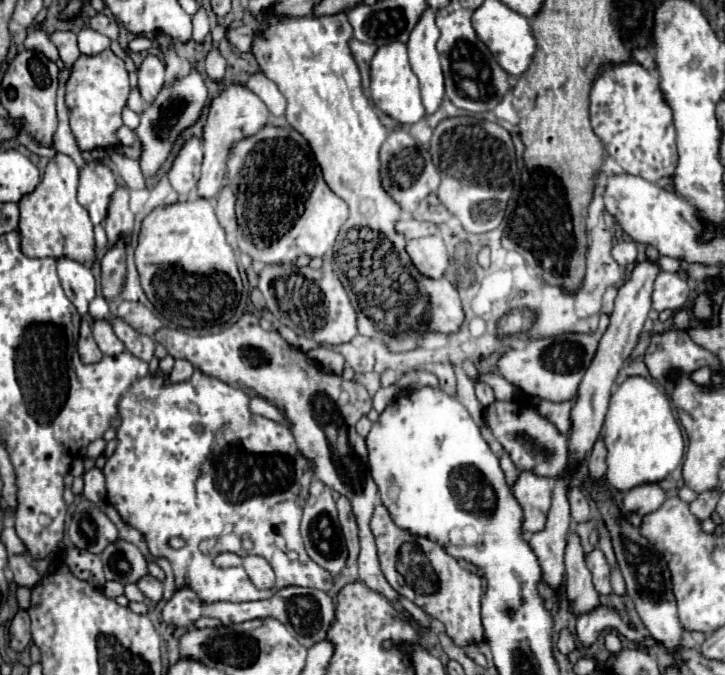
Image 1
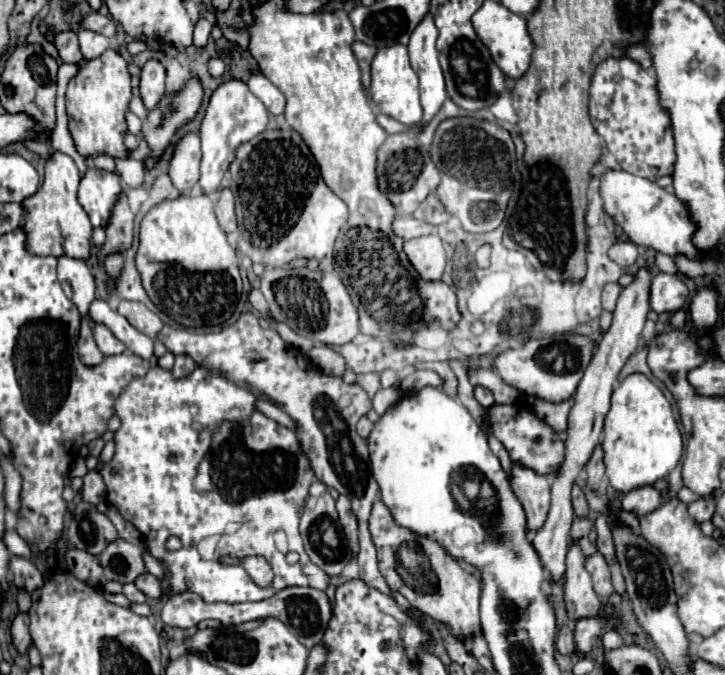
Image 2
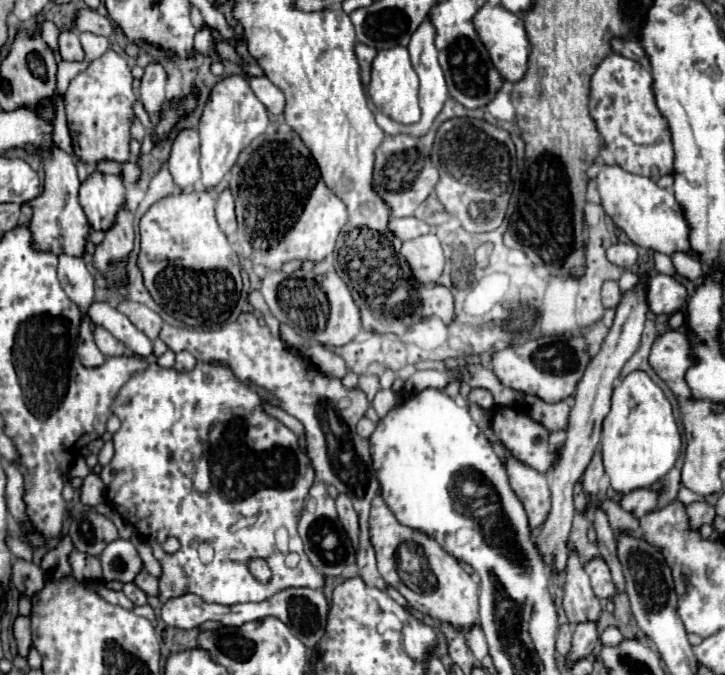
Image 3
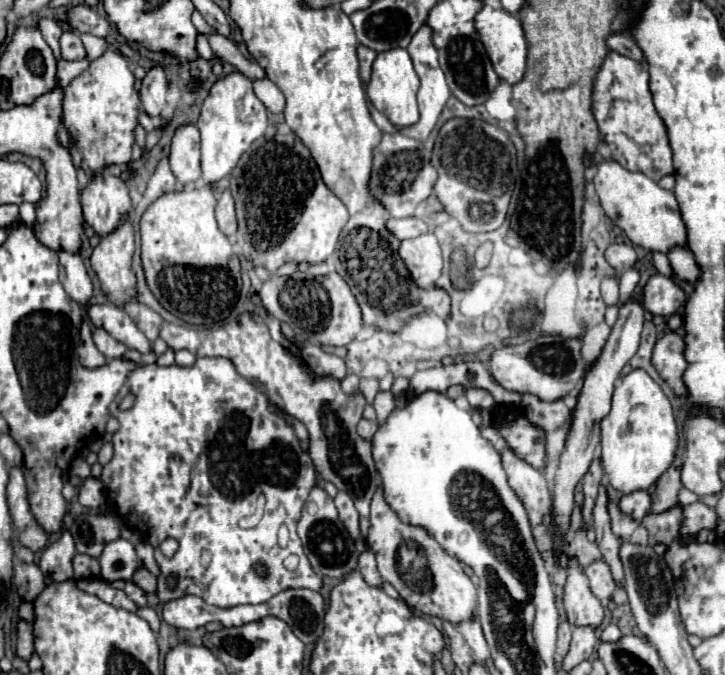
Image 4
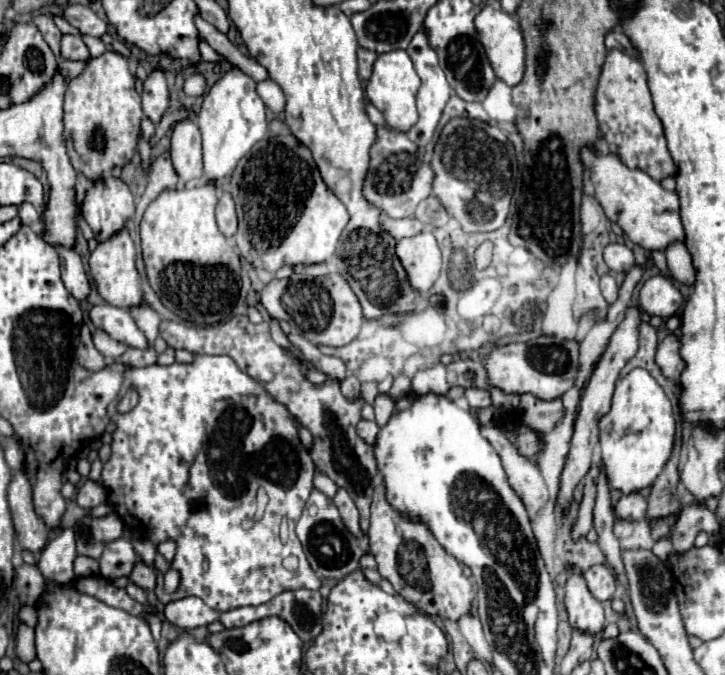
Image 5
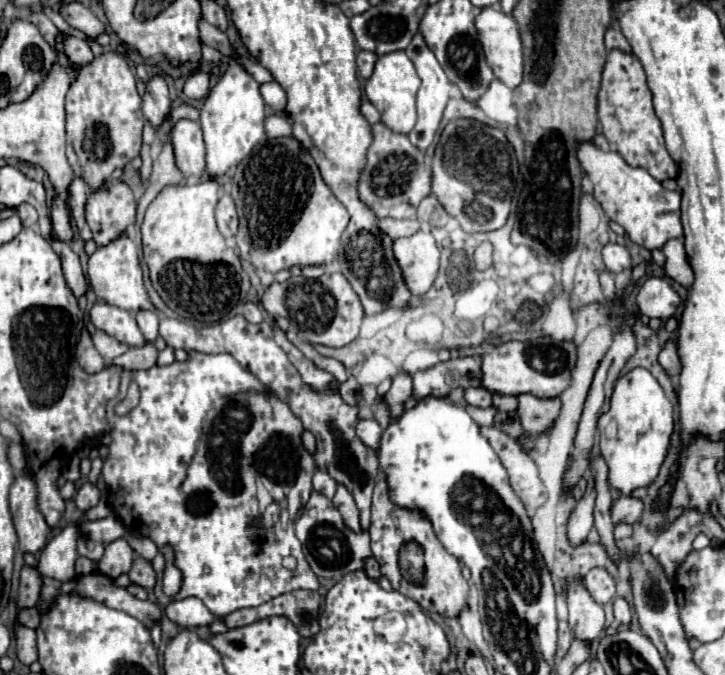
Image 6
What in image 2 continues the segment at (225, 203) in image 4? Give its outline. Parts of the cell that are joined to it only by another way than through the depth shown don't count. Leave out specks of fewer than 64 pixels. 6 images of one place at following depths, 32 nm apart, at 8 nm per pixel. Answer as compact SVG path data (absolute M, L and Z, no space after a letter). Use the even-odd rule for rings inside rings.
M224 188L218 194L218 202L216 202L216 218L222 226L224 232L234 232L236 230L236 214L234 214L234 194L230 192L230 188Z

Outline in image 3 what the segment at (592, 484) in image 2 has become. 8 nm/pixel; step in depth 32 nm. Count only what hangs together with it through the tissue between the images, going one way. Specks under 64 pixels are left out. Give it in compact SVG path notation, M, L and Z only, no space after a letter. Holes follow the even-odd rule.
M596 452L594 454L594 458L590 460L590 464L588 464L588 468L586 468L586 472L584 472L584 488L586 488L586 492L590 492L590 494L596 494L598 492L598 482L600 482L600 478L604 476L604 466L602 466L602 454L600 452Z

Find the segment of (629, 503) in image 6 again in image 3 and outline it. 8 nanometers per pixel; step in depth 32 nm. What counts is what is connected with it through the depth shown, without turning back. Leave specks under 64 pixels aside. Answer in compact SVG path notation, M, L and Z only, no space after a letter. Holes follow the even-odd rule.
M640 488L636 492L630 492L626 494L622 500L620 500L620 506L626 510L626 512L634 512L636 518L642 518L644 514L652 512L656 506L658 506L658 492L650 490L650 488Z

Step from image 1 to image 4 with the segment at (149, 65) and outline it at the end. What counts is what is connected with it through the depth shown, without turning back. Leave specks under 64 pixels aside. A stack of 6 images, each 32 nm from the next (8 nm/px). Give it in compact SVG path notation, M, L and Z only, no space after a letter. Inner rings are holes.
M152 66L144 80L142 80L142 88L140 88L140 102L146 114L150 116L158 116L164 106L166 106L166 86L168 86L168 78L164 74L162 66Z

